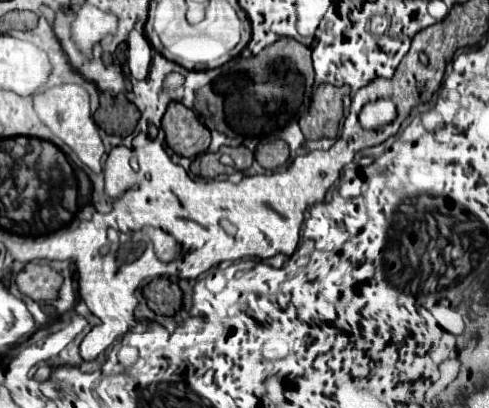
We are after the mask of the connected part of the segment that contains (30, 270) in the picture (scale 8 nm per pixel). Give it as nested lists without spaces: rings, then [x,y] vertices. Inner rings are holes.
[[[27,263],[25,269],[17,275],[19,291],[31,297],[33,301],[57,299],[61,283],[63,277],[57,271],[53,271],[49,265],[39,263]]]

